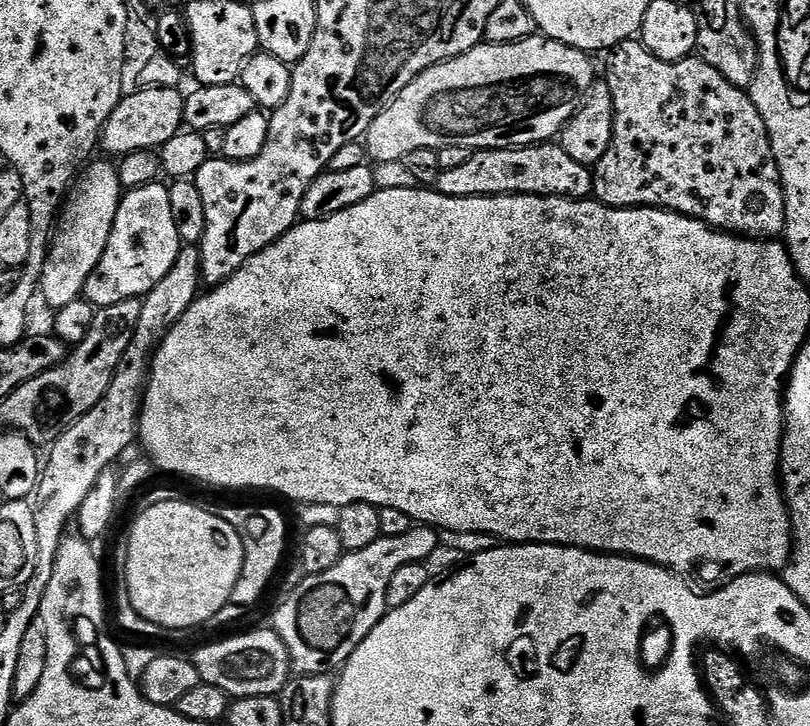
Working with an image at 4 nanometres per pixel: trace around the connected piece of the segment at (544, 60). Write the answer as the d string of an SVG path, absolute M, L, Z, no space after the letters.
M543 34L526 38L517 44L481 42L469 52L445 60L418 74L374 118L366 133L367 159L377 164L403 161L410 150L423 148L528 148L532 144L552 142L559 137L565 122L580 107L594 79L589 53L568 48L562 42L549 40Z

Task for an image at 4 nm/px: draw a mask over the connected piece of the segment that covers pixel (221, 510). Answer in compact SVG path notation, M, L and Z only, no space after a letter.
M236 504L211 505L210 511L218 518L230 522L234 530L242 538L244 561L242 574L238 574L238 582L232 591L231 603L256 604L264 596L264 591L272 584L280 563L284 560L284 551L288 548L288 524L284 516L276 508L239 508Z

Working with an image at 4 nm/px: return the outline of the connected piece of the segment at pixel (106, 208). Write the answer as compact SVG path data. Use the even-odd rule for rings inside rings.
M93 159L77 175L59 213L38 289L42 300L44 296L45 302L49 304L49 309L62 308L83 297L86 282L99 266L106 242L110 242L122 189L117 165L104 160Z

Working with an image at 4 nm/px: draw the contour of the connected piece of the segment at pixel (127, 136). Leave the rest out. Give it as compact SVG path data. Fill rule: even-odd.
M141 87L138 92L123 97L114 114L110 114L110 118L104 124L102 148L109 152L109 157L116 156L112 158L158 150L182 131L184 97L185 93L179 87Z

